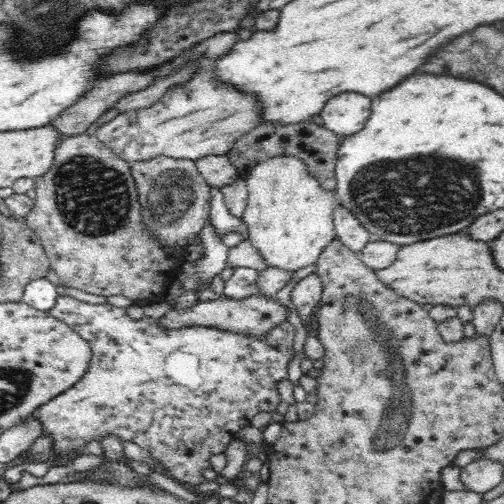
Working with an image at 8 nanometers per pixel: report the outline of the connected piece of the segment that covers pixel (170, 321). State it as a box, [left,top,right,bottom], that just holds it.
[156,296,288,336]

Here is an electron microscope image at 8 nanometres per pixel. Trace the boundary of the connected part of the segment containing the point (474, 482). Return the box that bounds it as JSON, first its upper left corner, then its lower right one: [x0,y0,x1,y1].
[459,456,502,493]

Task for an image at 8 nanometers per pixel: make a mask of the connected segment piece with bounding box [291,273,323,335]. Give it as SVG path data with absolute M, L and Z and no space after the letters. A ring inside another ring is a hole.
M317 273L299 279L291 291L291 301L296 305L296 310L301 322L309 335L312 332L310 320L314 316L323 293L323 284Z

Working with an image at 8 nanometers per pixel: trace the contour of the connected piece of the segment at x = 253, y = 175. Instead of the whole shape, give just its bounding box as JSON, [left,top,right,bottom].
[243,156,337,271]

